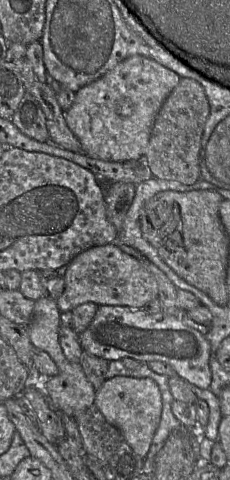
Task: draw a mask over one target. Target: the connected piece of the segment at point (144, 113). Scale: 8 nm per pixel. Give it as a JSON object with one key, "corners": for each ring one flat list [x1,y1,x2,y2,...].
{"corners":[[141,55,131,56,75,93,73,104,65,112,67,126,79,140,82,152,91,158,110,162,142,161,155,118,179,81,178,74,156,61]]}

